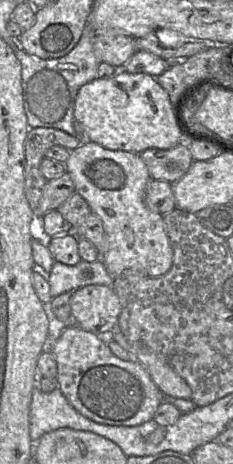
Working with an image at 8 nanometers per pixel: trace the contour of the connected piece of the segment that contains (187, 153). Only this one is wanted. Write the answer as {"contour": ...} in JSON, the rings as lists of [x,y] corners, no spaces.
{"contour":[[[185,140],[168,150],[150,148],[139,155],[147,165],[152,179],[169,183],[181,179],[194,162],[189,142]]]}

